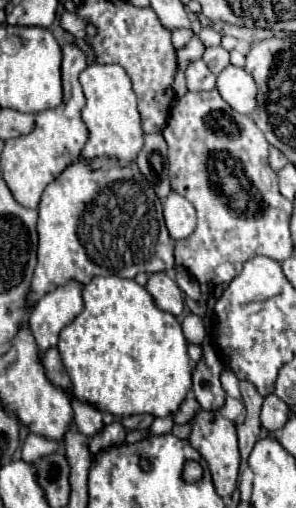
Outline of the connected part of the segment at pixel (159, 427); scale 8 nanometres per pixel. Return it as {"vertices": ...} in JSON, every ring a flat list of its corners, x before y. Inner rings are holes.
{"vertices":[[172,417,154,419,154,423,152,423,152,427,150,427,150,437,152,437,152,435,166,435,166,433,172,431,172,427,174,427]]}

